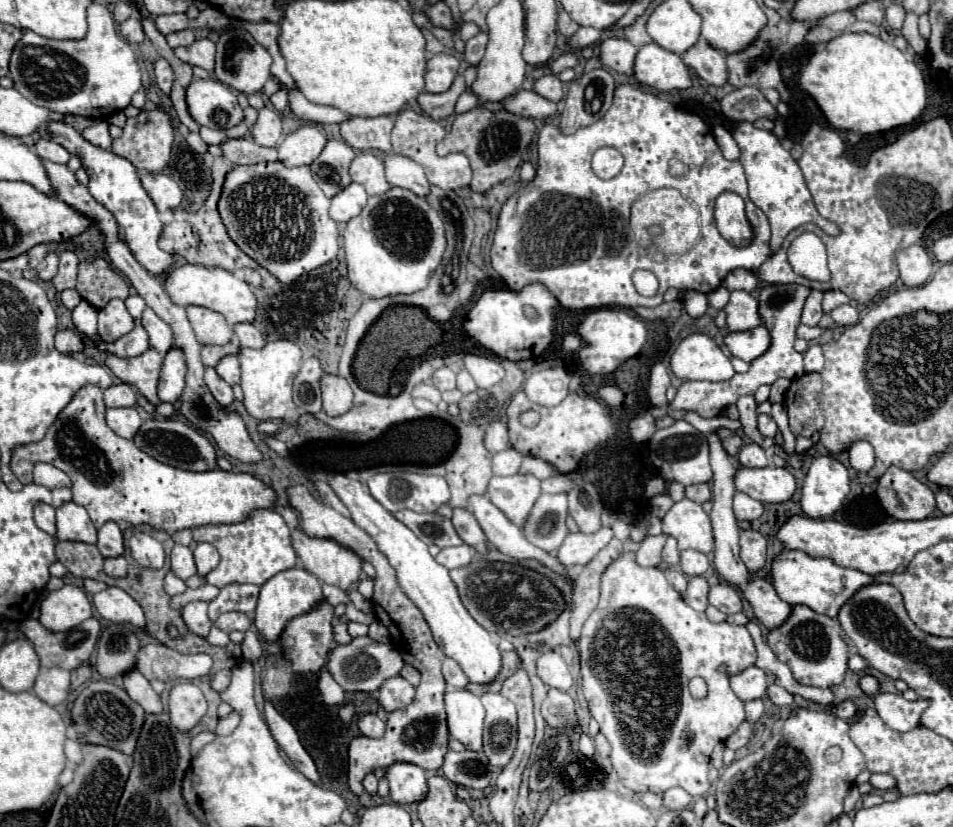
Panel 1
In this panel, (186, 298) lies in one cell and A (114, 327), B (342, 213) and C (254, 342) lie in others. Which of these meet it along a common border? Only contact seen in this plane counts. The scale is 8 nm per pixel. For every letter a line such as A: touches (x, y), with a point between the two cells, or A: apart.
A: apart
B: apart
C: touches (244, 322)

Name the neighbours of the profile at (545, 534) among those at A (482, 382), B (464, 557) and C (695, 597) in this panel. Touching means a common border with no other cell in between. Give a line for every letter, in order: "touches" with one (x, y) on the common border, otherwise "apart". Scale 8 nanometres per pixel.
A: apart
B: apart
C: apart

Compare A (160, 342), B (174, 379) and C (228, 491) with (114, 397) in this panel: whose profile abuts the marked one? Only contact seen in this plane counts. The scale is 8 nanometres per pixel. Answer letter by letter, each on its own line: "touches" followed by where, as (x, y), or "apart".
A: apart
B: apart
C: touches (103, 399)

